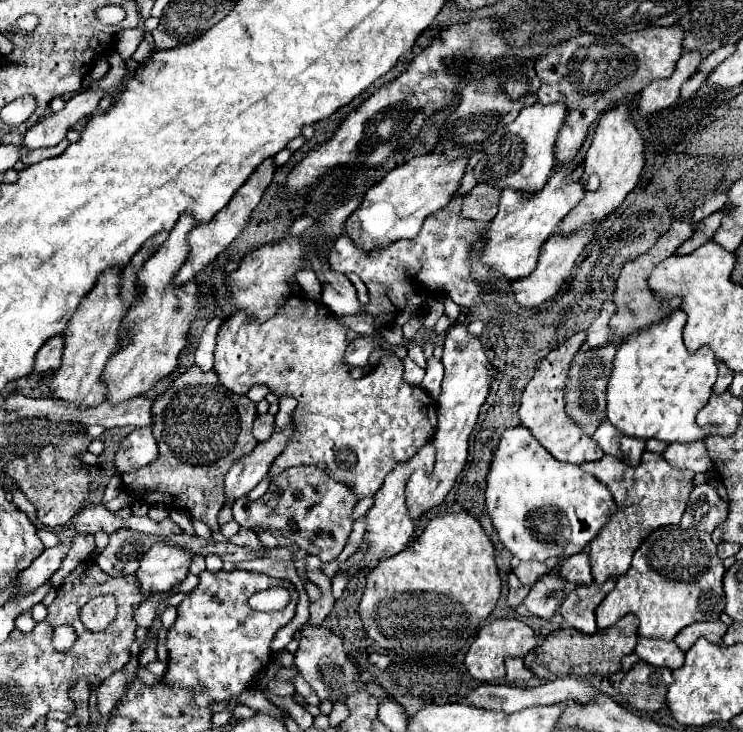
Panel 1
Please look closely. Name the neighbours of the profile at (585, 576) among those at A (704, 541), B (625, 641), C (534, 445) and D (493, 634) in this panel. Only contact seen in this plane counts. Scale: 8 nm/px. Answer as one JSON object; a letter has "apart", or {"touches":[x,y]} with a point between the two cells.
{"A":"apart","B":"apart","C":{"touches":[574,554]},"D":"apart"}

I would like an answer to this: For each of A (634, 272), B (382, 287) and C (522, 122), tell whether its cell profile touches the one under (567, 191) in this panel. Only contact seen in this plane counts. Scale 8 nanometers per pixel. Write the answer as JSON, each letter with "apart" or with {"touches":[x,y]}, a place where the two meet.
{"A":"apart","B":{"touches":[485,237]},"C":{"touches":[526,191]}}

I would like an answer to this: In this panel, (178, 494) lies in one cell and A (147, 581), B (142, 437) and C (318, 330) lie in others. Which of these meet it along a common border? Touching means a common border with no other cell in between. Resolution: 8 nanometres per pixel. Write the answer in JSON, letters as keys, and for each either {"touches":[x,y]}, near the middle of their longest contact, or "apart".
{"A":"apart","B":{"touches":[150,462]},"C":{"touches":[226,386]}}

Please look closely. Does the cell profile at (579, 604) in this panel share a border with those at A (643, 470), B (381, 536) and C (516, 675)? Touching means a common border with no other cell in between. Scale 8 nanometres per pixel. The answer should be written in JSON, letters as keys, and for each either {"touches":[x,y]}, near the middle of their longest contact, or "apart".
{"A":{"touches":[604,580]},"B":"apart","C":"apart"}

